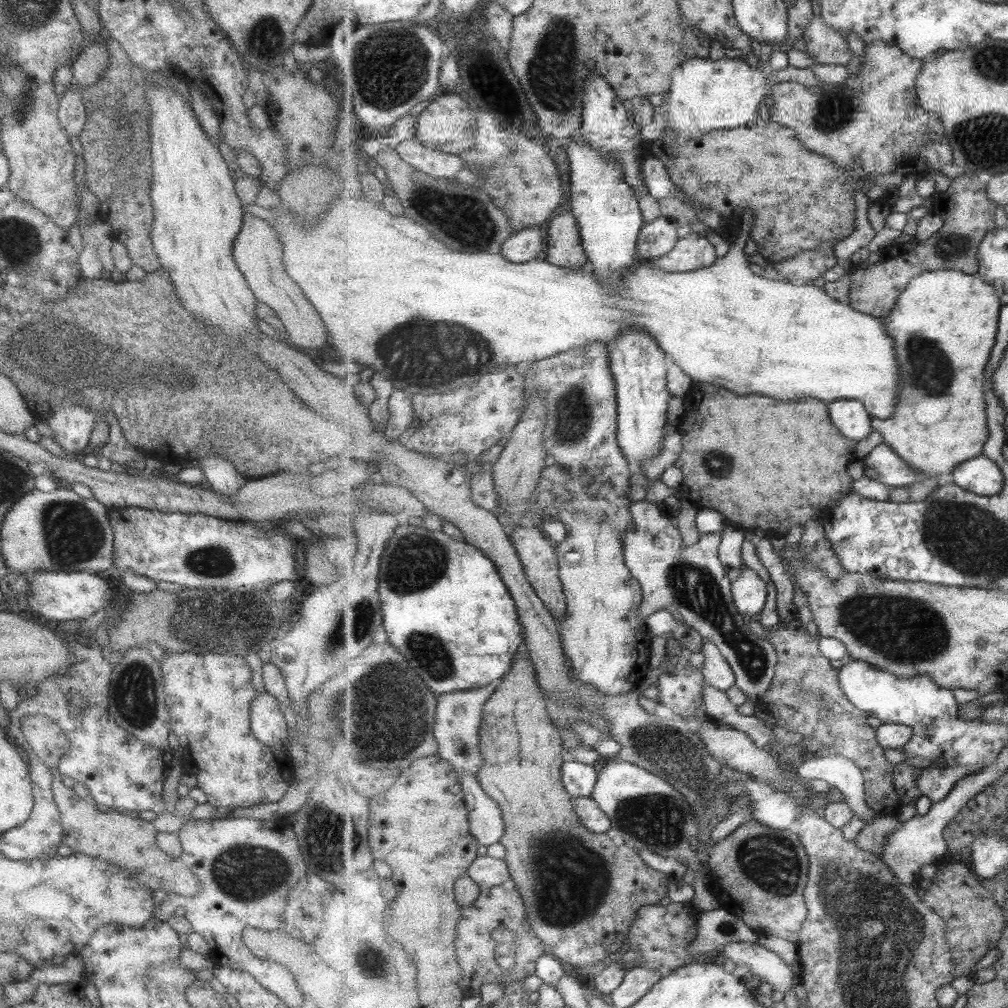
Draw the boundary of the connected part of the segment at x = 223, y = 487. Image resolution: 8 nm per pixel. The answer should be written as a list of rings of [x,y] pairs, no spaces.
[[[205,455],[205,457],[197,459],[196,462],[199,462],[201,472],[205,476],[204,485],[221,495],[233,495],[248,478],[239,474],[235,465],[225,459],[225,456]]]

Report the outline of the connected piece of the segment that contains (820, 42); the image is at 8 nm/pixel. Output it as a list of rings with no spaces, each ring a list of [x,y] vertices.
[[[814,1],[815,18],[804,33],[806,41],[805,51],[815,63],[819,64],[849,64],[854,52],[848,39],[843,37],[837,29],[829,27],[821,17],[821,3]]]

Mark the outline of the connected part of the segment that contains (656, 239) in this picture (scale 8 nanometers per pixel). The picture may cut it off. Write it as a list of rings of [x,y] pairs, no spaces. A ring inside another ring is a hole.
[[[659,215],[657,220],[641,229],[638,254],[642,261],[650,261],[671,252],[679,239],[679,224]]]

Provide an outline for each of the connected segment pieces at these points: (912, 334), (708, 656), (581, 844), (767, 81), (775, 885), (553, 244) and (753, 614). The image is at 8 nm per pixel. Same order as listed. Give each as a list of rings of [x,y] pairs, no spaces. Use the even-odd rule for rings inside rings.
[[[937,270],[929,271],[911,280],[911,285],[905,289],[898,299],[892,314],[884,319],[887,325],[888,334],[893,336],[895,342],[895,353],[901,364],[901,392],[899,401],[896,405],[895,415],[891,419],[885,420],[887,424],[875,426],[877,432],[883,434],[883,443],[890,444],[891,450],[895,452],[901,460],[905,460],[909,466],[919,470],[922,476],[937,478],[941,474],[953,474],[956,466],[962,462],[970,461],[984,454],[985,445],[991,436],[991,428],[987,415],[986,404],[986,366],[990,364],[991,355],[998,341],[1000,328],[1000,313],[1004,308],[1001,304],[1000,291],[990,286],[982,277],[978,275],[965,274],[957,270]]]
[[[704,641],[703,654],[705,658],[701,670],[706,683],[723,692],[735,687],[736,676],[733,667],[725,659],[719,647],[711,641]]]
[[[523,642],[524,647],[518,651],[518,654],[515,654],[515,658],[513,661],[513,664],[511,664],[511,670],[505,674],[503,678],[503,684],[499,686],[497,690],[493,693],[493,696],[485,703],[485,708],[483,711],[483,724],[481,725],[481,744],[480,744],[480,751],[482,752],[482,756],[484,759],[483,765],[481,766],[481,769],[479,770],[479,773],[477,775],[478,780],[480,784],[482,785],[482,788],[484,789],[484,792],[490,797],[495,800],[495,802],[498,802],[501,806],[501,811],[504,817],[504,822],[506,825],[506,832],[505,835],[503,835],[503,838],[500,840],[500,844],[504,846],[505,848],[505,859],[507,861],[510,873],[511,873],[511,885],[514,885],[518,892],[522,895],[522,898],[525,900],[525,907],[527,907],[527,918],[529,920],[529,923],[531,923],[531,926],[534,928],[534,931],[536,932],[537,936],[546,944],[547,947],[550,947],[553,954],[557,956],[562,962],[567,962],[570,965],[573,965],[575,968],[579,968],[581,970],[585,970],[589,968],[589,964],[596,964],[597,962],[601,962],[601,960],[605,960],[605,958],[609,958],[610,956],[613,956],[617,950],[621,950],[621,946],[623,946],[623,942],[625,942],[625,938],[627,938],[627,935],[630,933],[631,926],[633,926],[633,922],[635,922],[635,918],[638,916],[638,909],[642,909],[644,906],[647,905],[659,905],[659,901],[663,900],[663,898],[667,897],[667,886],[671,884],[671,882],[677,881],[676,877],[670,874],[663,873],[661,871],[654,870],[649,866],[649,864],[646,864],[643,862],[643,860],[639,857],[639,853],[637,854],[638,850],[634,847],[630,847],[629,845],[625,845],[619,842],[619,840],[616,838],[614,834],[593,834],[591,830],[588,830],[583,824],[580,817],[577,815],[577,812],[575,812],[575,806],[573,802],[573,797],[571,797],[571,794],[567,792],[566,787],[564,786],[564,783],[562,782],[562,769],[564,766],[563,763],[563,756],[561,756],[561,752],[563,752],[563,740],[561,740],[561,732],[558,730],[558,727],[555,724],[554,715],[552,714],[552,711],[549,708],[549,700],[546,696],[546,693],[543,691],[543,689],[538,684],[538,677],[537,677],[537,670],[535,670],[535,664],[533,663],[533,660],[531,658],[523,658],[523,650],[527,651],[525,649],[526,642]]]
[[[724,56],[717,60],[709,58],[692,58],[684,62],[672,75],[672,86],[667,92],[667,98],[663,99],[664,117],[668,121],[667,126],[677,129],[686,137],[703,137],[713,131],[735,129],[745,127],[747,122],[757,122],[759,106],[764,102],[765,96],[771,95],[771,90],[776,84],[771,84],[771,74],[768,66],[760,66],[760,63],[749,60],[729,58]]]
[[[753,820],[739,824],[729,838],[709,846],[706,865],[715,903],[743,918],[757,934],[772,934],[797,944],[810,913],[805,896],[810,862],[799,833],[774,830]]]
[[[562,211],[548,223],[549,254],[547,260],[559,267],[577,269],[588,262],[582,231],[572,211]]]
[[[745,566],[733,574],[731,587],[739,612],[748,620],[758,617],[768,599],[767,582],[758,572]]]

